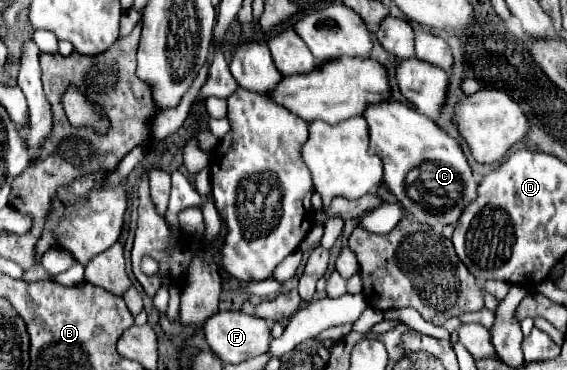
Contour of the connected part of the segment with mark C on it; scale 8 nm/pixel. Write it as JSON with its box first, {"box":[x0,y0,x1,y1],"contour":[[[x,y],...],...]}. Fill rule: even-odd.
{"box":[364,100,478,226],"contour":[[[398,100],[374,104],[374,106],[366,108],[364,118],[370,128],[370,152],[380,156],[380,160],[384,164],[384,184],[390,188],[390,192],[402,204],[406,214],[410,214],[420,224],[428,224],[428,226],[456,224],[460,218],[460,212],[466,208],[466,204],[470,204],[478,196],[478,190],[476,190],[478,184],[472,176],[472,168],[470,168],[468,158],[462,152],[460,144],[452,136],[448,136],[428,116],[420,114],[416,108],[406,106]]]}

